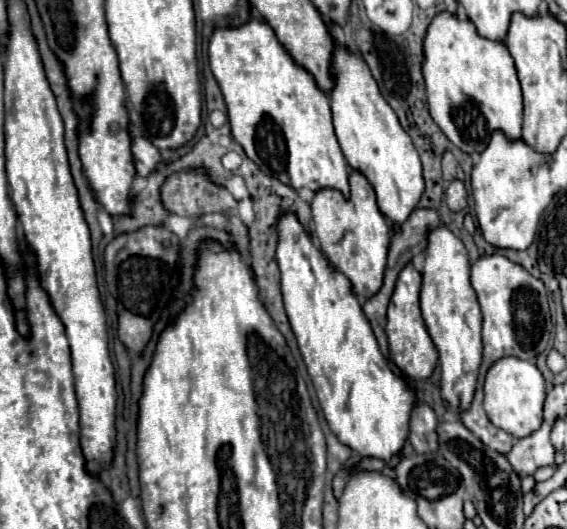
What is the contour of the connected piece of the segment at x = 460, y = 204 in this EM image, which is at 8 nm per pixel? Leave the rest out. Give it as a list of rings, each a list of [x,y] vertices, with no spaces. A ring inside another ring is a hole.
[[[453,180],[445,192],[445,200],[451,212],[461,212],[467,206],[467,190],[463,186],[463,182]]]

